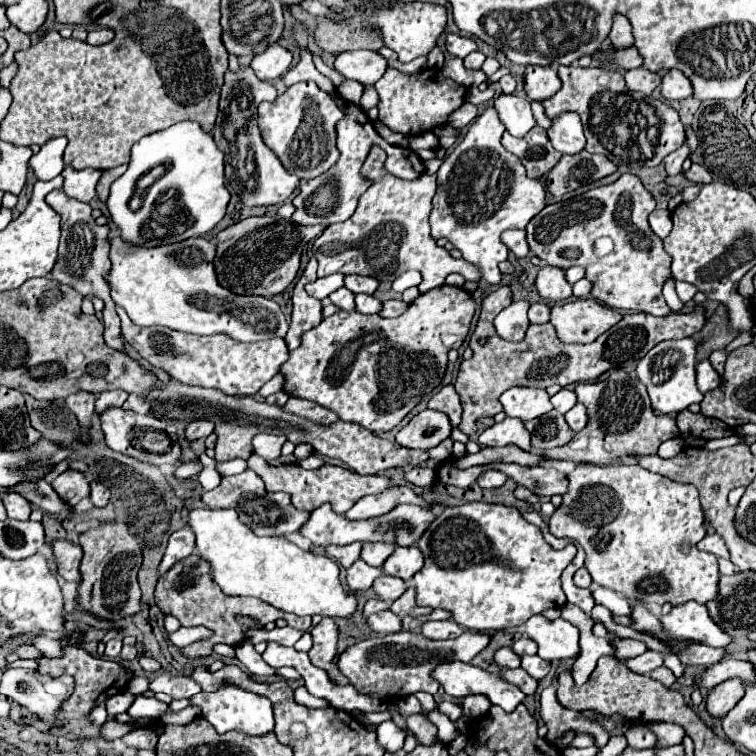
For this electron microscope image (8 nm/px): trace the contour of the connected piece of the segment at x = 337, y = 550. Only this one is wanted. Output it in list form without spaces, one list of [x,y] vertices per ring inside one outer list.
[[[361,542],[347,546],[327,546],[327,556],[339,562],[343,568],[349,568],[355,560],[359,560],[359,552],[361,552]]]

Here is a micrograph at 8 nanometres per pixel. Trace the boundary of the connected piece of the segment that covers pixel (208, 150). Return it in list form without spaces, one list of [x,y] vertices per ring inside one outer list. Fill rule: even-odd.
[[[177,122],[171,128],[165,128],[135,142],[127,172],[111,184],[111,192],[107,198],[107,212],[109,220],[119,228],[119,236],[123,238],[123,242],[141,248],[157,248],[209,232],[225,216],[229,198],[231,196],[225,188],[225,174],[223,174],[223,152],[215,146],[211,134],[203,132],[197,122]],[[157,166],[163,166],[165,172],[149,186],[139,186],[139,180]]]

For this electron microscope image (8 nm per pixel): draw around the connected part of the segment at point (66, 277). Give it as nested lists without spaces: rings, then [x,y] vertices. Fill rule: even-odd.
[[[53,190],[47,194],[47,204],[59,212],[61,216],[61,242],[57,250],[57,260],[53,270],[49,272],[49,278],[55,282],[69,284],[77,294],[83,298],[101,298],[105,302],[103,306],[103,324],[105,324],[105,342],[115,348],[123,350],[123,342],[119,338],[121,328],[119,328],[119,316],[115,312],[115,302],[109,296],[109,282],[105,276],[111,270],[111,260],[109,260],[109,226],[97,226],[93,216],[91,216],[91,206],[71,200],[65,196],[63,190]]]

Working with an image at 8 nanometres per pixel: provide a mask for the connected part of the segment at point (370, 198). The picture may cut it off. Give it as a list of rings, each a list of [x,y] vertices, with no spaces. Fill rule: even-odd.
[[[371,146],[369,156],[361,168],[361,176],[371,180],[371,186],[359,198],[355,214],[341,224],[327,226],[323,234],[315,238],[311,254],[319,262],[317,276],[323,278],[341,272],[371,276],[379,282],[393,282],[407,270],[419,270],[423,276],[419,284],[421,294],[443,286],[445,276],[451,272],[457,272],[463,278],[475,282],[479,278],[479,270],[473,272],[471,264],[451,258],[451,254],[437,246],[435,238],[429,234],[431,200],[437,188],[435,176],[423,174],[417,180],[401,180],[383,170],[383,160],[385,152],[377,150],[377,146]]]

